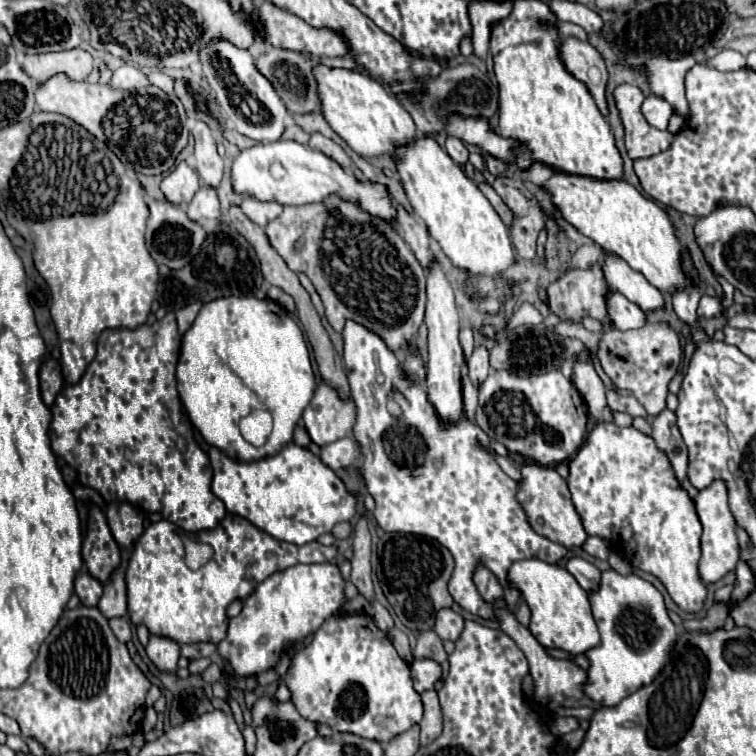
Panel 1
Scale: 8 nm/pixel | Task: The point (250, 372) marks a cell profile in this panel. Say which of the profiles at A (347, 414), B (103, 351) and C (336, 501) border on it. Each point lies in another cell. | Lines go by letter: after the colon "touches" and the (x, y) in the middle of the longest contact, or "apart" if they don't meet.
A: touches (309, 403)
B: touches (175, 373)
C: touches (247, 461)

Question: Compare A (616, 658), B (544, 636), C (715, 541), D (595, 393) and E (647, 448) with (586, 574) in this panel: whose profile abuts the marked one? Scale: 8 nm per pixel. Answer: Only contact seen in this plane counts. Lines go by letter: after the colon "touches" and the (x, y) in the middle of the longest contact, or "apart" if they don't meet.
A: touches (598, 582)
B: touches (574, 577)
C: apart
D: apart
E: apart

